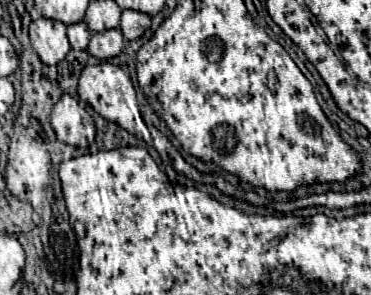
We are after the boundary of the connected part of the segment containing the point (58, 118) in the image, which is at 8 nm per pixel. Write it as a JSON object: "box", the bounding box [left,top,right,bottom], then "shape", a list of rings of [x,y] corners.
{"box":[52,93,96,147],"shape":[[[64,93],[52,107],[52,129],[62,143],[76,147],[90,147],[96,135],[94,119],[68,93]]]}

